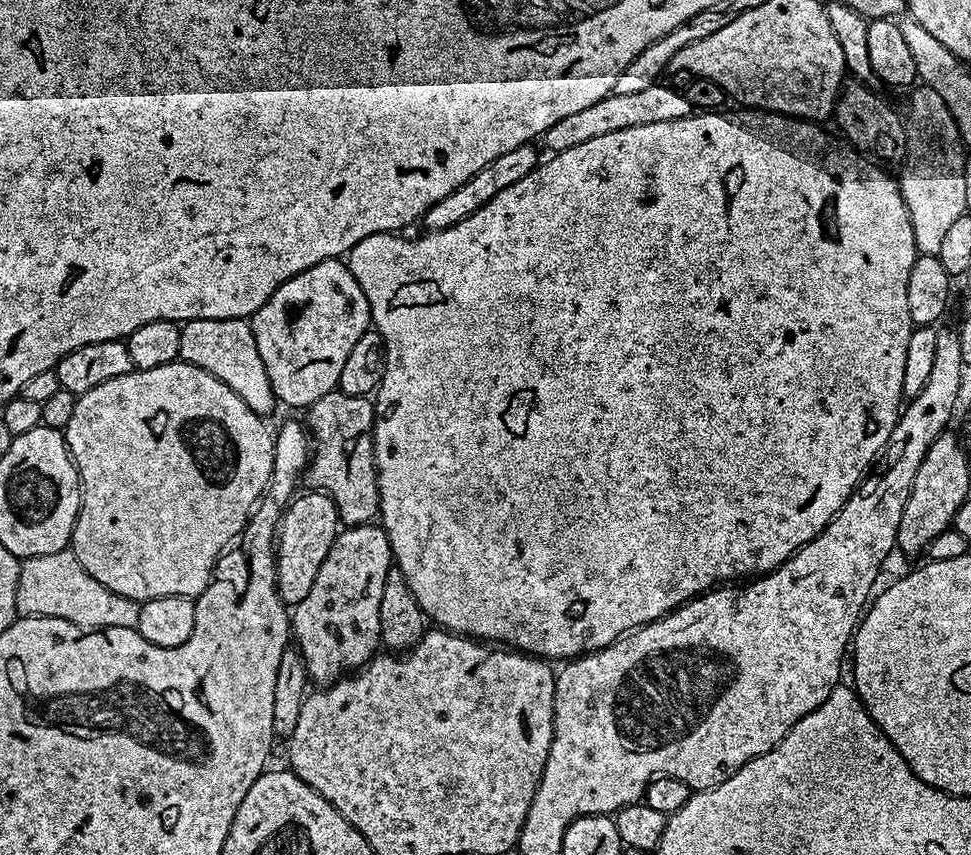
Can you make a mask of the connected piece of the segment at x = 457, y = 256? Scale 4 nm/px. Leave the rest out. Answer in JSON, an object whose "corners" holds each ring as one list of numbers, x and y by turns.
{"corners":[[763,110,728,111,700,112,678,118,678,122,630,126,630,130,614,130,614,134,590,138,590,142,582,142,582,146,570,146,570,150,549,155,536,165,533,172,526,174,526,178,514,182,514,186,506,186,506,190,502,190,502,194,494,194,482,210,446,230,425,231,425,236,418,237,416,241,407,240,404,234,370,234,370,238,362,238,362,242,355,244,346,254,350,274,354,274,358,286,362,286,366,294,374,330,384,343,384,377,374,393,376,421,372,427,372,449,380,495,378,520,388,535,395,567,406,578,410,590,414,590,414,598,418,598,418,606,422,606,425,617,431,623,433,620,436,623,433,625,443,631,457,632,460,636,479,638,484,642,499,642,549,662,567,662,587,652,596,652,613,644,624,633,662,619,666,613,681,608,686,601,717,587,721,582,755,578,782,566,782,562,790,559,802,545,809,544,818,534,822,534,822,530,826,530,828,523,836,517,838,510,842,510,852,491,869,471,870,465,883,453,890,430,894,430,900,416,906,346,910,346,910,334,914,327,910,309,906,306,906,281,918,253,909,214,901,200,899,183,893,177,891,180,877,161,860,155,851,147,839,148,820,129,823,127,819,123]]}

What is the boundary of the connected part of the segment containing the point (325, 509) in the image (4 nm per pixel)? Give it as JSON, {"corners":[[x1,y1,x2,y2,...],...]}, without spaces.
{"corners":[[301,491,285,508,276,533,276,585,285,605,295,606,310,594,310,586,314,586,314,578,318,578,340,527,338,510,325,492]]}

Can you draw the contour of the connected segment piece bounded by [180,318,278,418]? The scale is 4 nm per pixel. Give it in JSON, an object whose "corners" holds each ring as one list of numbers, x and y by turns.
{"corners":[[202,318,201,320,185,320,180,324,181,346,180,360,185,364,193,364,206,374,214,374,218,382,230,386,254,414,261,418,268,418,278,401,274,390,270,386,270,377,266,374,266,362,258,354,258,342,254,342,251,323,242,320,215,320]]}

